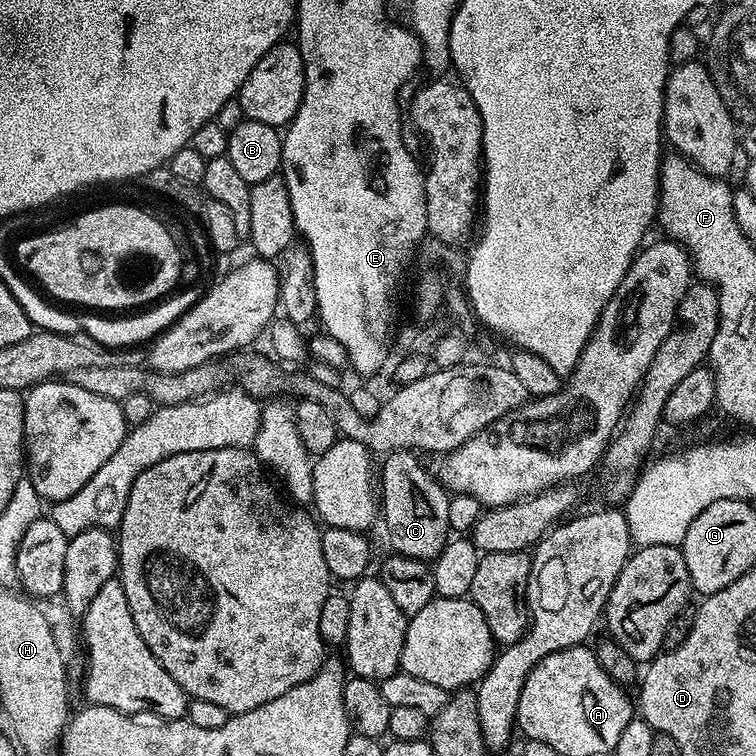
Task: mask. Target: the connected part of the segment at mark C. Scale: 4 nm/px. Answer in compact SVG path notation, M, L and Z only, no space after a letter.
M415 451L389 452L383 457L384 465L378 468L378 500L382 522L388 528L390 549L395 555L415 558L420 561L433 561L444 549L450 538L449 499L450 493L435 475L424 469L421 457Z

